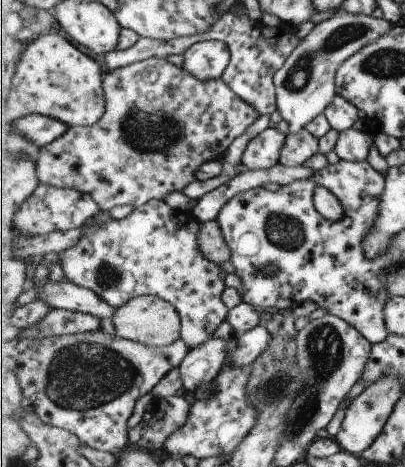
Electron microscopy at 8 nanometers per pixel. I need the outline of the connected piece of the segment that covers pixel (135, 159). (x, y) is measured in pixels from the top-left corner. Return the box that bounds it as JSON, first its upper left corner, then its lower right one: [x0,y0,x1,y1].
[37,58,260,211]

